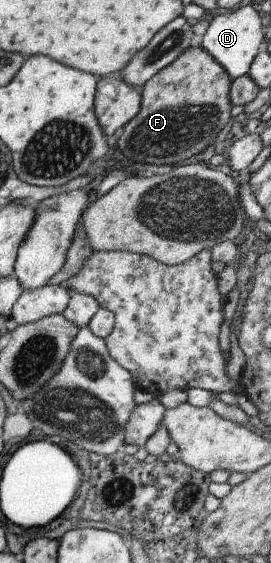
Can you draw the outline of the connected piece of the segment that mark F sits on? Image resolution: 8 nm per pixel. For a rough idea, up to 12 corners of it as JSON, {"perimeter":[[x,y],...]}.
{"perimeter":[[197,45],[139,88],[116,145],[179,165],[229,120],[231,78]]}

